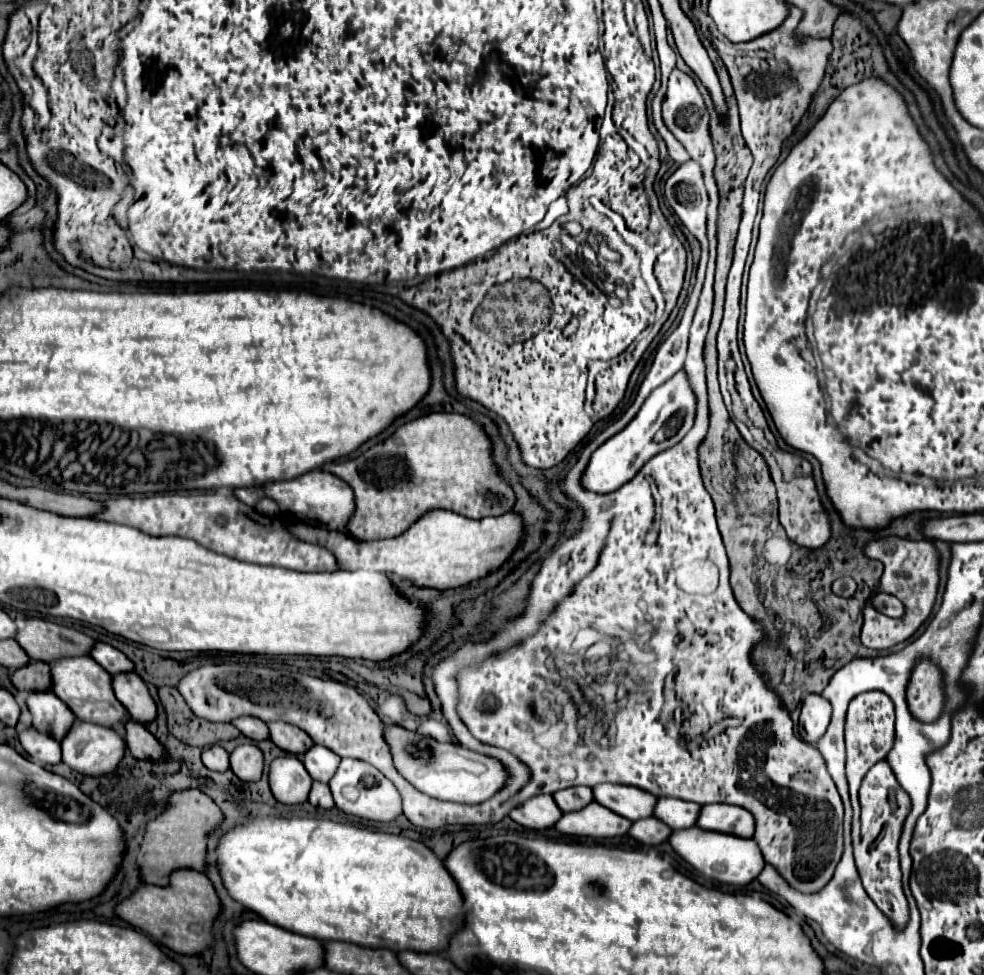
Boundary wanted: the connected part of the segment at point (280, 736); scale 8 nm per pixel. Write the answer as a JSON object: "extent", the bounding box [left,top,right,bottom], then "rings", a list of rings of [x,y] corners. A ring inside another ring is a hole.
{"extent":[268,722,312,756],"rings":[[[270,722],[268,730],[270,730],[270,740],[278,748],[282,748],[282,750],[286,750],[290,754],[296,754],[296,756],[304,754],[312,746],[312,738],[304,730],[292,726],[292,724]]]}

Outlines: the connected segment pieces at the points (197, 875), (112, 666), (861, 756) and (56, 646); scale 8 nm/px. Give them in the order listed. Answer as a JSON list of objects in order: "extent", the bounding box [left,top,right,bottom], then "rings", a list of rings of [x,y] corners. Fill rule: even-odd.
[{"extent":[116,870,218,954],"rings":[[[174,870],[170,874],[170,884],[164,888],[142,884],[132,896],[116,906],[116,916],[152,936],[152,940],[160,946],[166,946],[178,954],[196,954],[210,944],[210,922],[218,910],[218,896],[202,872]]]},{"extent":[90,642,134,674],"rings":[[[96,642],[96,644],[92,646],[92,650],[90,650],[90,656],[92,656],[104,670],[108,670],[110,674],[134,670],[134,664],[132,664],[120,650],[116,650],[114,646],[104,644],[104,642]]]},{"extent":[844,692,894,798],"rings":[[[864,692],[864,694],[858,694],[850,702],[848,712],[846,712],[844,738],[846,738],[846,778],[848,778],[848,788],[850,788],[850,792],[856,792],[856,798],[858,798],[858,788],[860,788],[860,782],[866,776],[866,772],[874,764],[882,762],[886,758],[888,750],[892,748],[892,742],[894,742],[894,704],[892,704],[892,700],[884,692]]]},{"extent":[16,618,94,662],"rings":[[[42,618],[26,620],[26,626],[16,634],[16,642],[32,660],[44,662],[54,662],[64,656],[86,656],[94,644],[90,636]]]}]

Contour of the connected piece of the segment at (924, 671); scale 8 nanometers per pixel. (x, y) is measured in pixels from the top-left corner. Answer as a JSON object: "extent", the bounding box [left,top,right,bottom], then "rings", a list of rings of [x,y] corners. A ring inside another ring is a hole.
{"extent":[908,660,944,722],"rings":[[[920,660],[912,674],[912,684],[908,686],[908,706],[912,714],[922,722],[932,722],[940,716],[944,694],[942,694],[942,678],[938,668],[928,662]]]}

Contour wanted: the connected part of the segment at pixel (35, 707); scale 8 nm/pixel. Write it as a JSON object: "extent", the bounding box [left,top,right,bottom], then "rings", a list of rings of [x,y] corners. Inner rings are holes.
{"extent":[26,690,74,740],"rings":[[[50,690],[30,692],[26,706],[34,718],[34,728],[50,734],[56,740],[62,740],[74,722],[72,710],[62,704],[62,700],[56,698]]]}

